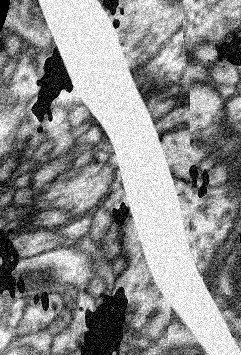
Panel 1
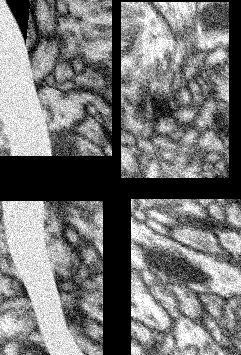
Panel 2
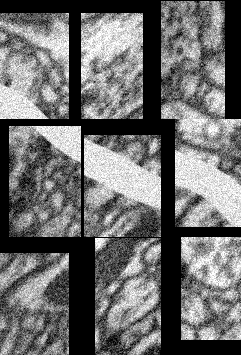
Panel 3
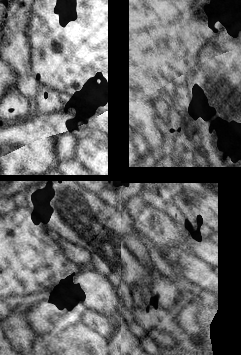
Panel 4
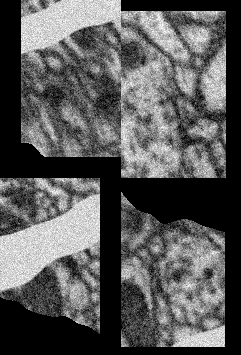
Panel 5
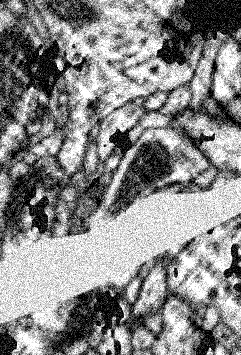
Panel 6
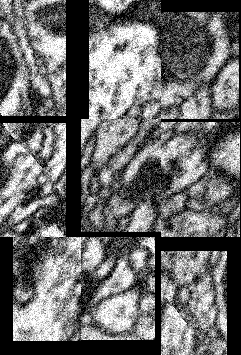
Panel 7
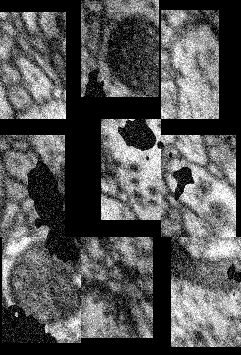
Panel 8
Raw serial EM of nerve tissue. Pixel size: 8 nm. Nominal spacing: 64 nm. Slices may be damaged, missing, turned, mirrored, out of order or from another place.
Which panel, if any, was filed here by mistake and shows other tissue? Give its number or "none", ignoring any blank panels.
none

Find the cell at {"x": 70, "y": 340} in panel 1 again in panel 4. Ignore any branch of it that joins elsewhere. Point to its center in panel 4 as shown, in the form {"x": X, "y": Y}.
{"x": 97, "y": 294}

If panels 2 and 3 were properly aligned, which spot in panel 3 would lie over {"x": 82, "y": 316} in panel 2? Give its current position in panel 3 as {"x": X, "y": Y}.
{"x": 150, "y": 313}

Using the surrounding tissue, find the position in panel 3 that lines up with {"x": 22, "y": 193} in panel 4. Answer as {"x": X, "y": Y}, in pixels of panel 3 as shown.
{"x": 226, "y": 159}

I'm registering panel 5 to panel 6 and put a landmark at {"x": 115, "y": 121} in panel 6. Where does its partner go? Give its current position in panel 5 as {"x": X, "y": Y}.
{"x": 194, "y": 158}

